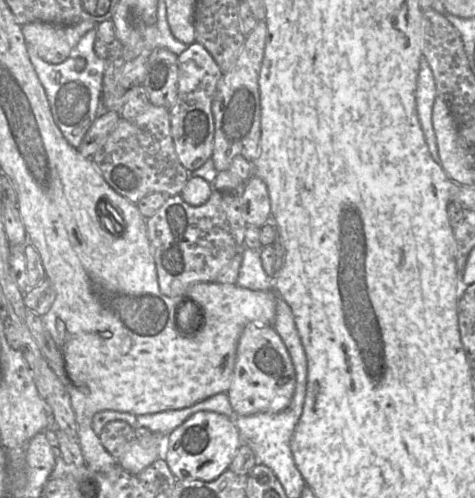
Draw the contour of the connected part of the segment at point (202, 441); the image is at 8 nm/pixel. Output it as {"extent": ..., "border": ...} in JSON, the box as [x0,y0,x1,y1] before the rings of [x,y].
{"extent":[166,411,241,482],"border":[[[199,411],[168,435],[166,463],[177,480],[210,482],[229,469],[241,444],[240,433],[228,416]]]}

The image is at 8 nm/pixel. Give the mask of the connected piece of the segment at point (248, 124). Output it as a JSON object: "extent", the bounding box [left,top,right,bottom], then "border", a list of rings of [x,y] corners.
{"extent":[211,21,267,172],"border":[[[258,21],[254,30],[245,36],[234,66],[219,80],[212,101],[214,141],[211,159],[217,172],[227,171],[235,156],[254,162],[259,155],[261,138],[259,74],[267,36],[265,21]]]}

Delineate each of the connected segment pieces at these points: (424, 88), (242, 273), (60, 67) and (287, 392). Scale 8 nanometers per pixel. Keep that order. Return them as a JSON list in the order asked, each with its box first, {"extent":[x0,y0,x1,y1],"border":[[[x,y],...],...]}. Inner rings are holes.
[{"extent":[415,57,441,166],"border":[[[422,57],[419,63],[415,91],[416,110],[429,152],[433,160],[441,166],[432,125],[432,108],[437,95],[433,72],[427,60]]]},{"extent":[237,248,274,291],"border":[[[243,248],[237,285],[253,291],[274,289],[273,278],[268,276],[263,269],[260,251]]]},{"extent":[27,26,106,149],"border":[[[97,26],[89,30],[72,49],[69,57],[60,64],[51,64],[39,57],[33,46],[27,45],[27,52],[38,78],[45,90],[54,122],[67,142],[75,149],[81,145],[85,134],[103,110],[102,85],[106,59],[98,57],[94,51]],[[77,58],[84,58],[86,65],[82,71],[75,69]]]},{"extent":[227,323,296,416],"border":[[[248,323],[239,339],[230,388],[227,392],[234,412],[240,416],[278,413],[291,403],[296,387],[296,374],[288,350],[274,327]]]}]

